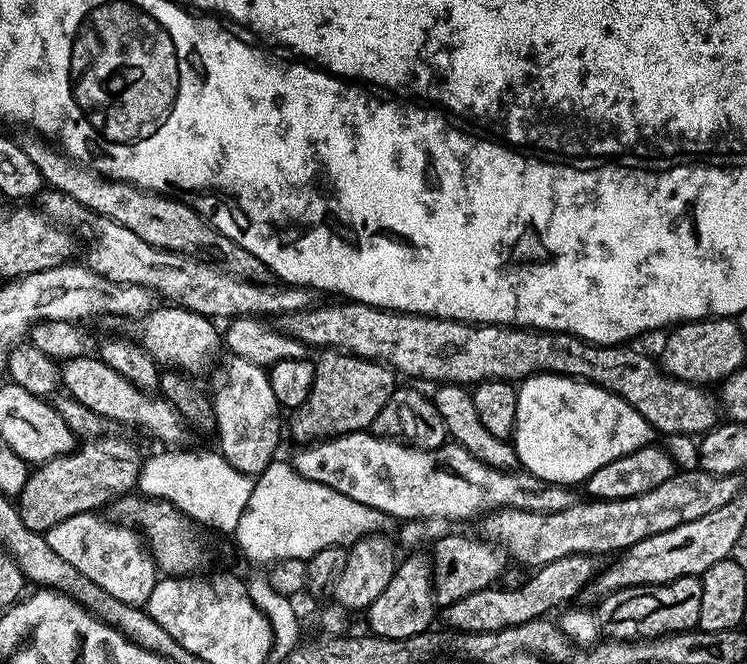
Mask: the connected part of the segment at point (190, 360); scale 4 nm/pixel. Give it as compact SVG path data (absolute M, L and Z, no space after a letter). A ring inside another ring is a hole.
M157 306L139 321L138 343L165 369L189 374L206 371L211 366L216 351L221 351L222 348L222 336L217 325L209 317L191 312L188 308L167 307Z

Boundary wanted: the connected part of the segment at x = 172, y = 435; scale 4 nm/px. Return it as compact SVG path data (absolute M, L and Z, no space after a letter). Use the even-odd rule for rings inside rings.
M85 354L78 358L70 358L63 361L60 370L60 380L62 388L67 395L72 396L78 402L82 402L82 406L86 406L86 410L94 410L94 414L98 414L100 419L105 422L118 420L122 424L133 424L136 428L141 428L144 432L149 432L156 440L161 440L161 445L176 446L180 439L186 433L186 425L180 419L178 410L174 410L172 403L159 394L143 392L138 390L138 386L134 386L134 382L126 382L126 378L122 378L122 374L118 374L118 370L114 370L106 362L100 360L99 355Z

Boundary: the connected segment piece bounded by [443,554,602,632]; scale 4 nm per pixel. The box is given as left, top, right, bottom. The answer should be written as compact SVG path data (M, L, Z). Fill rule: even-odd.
M566 554L566 558L558 558L549 564L543 564L540 568L531 573L532 577L525 579L523 582L512 586L493 586L486 590L478 590L478 594L466 594L466 598L458 598L458 602L447 605L443 609L444 620L449 629L458 632L497 632L506 630L510 626L518 626L522 622L539 620L547 617L548 612L555 608L563 609L570 600L574 599L584 587L591 585L595 581L598 573L601 571L601 561L595 556L586 554Z

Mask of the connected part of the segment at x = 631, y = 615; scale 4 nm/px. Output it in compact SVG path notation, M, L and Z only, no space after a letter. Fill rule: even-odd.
M687 576L686 578L678 578L671 580L665 584L643 584L642 586L634 586L633 588L623 588L617 592L612 592L599 601L600 609L595 609L594 615L600 622L601 633L610 640L650 640L653 636L669 636L672 632L690 632L698 625L698 613L702 611L702 586L700 580L694 576Z

